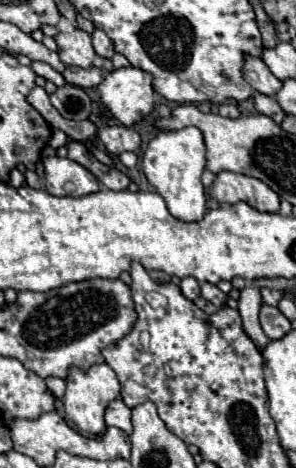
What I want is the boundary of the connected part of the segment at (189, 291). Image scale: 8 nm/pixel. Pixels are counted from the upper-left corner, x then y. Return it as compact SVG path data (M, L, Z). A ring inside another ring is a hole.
M186 277L182 279L180 283L180 289L182 289L182 295L190 301L196 301L200 297L200 283L194 279L194 277Z

